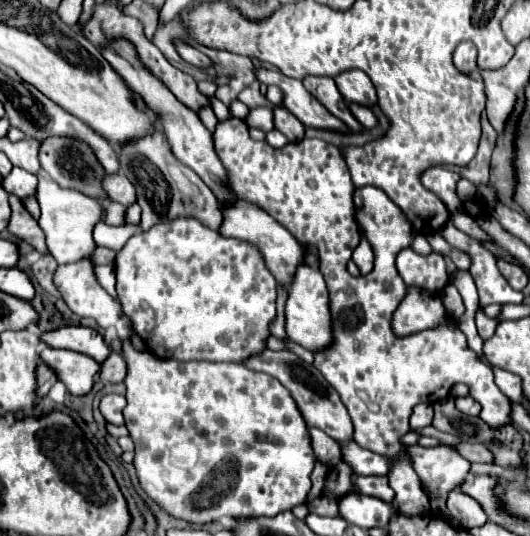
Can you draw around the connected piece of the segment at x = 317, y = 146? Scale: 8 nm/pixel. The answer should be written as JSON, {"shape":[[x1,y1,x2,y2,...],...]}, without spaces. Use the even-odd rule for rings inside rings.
{"shape":[[242,120,218,122,212,138,214,138,214,146,216,146,216,154,218,154,220,162,224,162,224,166,228,166,228,178,230,178,228,182,232,182,232,190,236,190,236,194,240,194,242,200,248,200,248,202,256,204,258,208,264,208,274,220,278,220,282,224,286,222,288,224,286,230,290,230,290,234,294,234,294,238,300,242,300,246,304,250,310,246,318,250,320,272,326,280,328,294,330,294,332,342,324,350,314,352,314,366,324,374,328,384,340,394,340,398,352,418,352,424,354,424,352,440,356,440,358,446,368,448,372,452,384,454,388,458,400,458,400,460,392,462,392,470,388,472,390,486,396,492,396,496,392,500,394,510,404,516,428,514,430,512,428,496,424,496,422,484,404,454,404,446,398,442,400,436,408,432,408,418,412,414,412,408,420,402,436,402,438,398,446,398,454,384,466,384,470,388,472,398,476,398,476,402,480,402,480,406,482,406,480,418,484,422,488,422,494,428,510,422,510,400,494,384,492,368,484,360,480,360,474,350,468,348,464,334,456,328,454,322,450,322,448,326,430,330,428,336,420,336,420,340,400,340,390,330,390,316,406,292,406,284,402,282,396,264,394,264,396,254,402,248,406,248,398,256,398,258,406,258,404,260,406,270,428,270,428,292,432,292,432,294,438,294,448,284,444,256,436,254,436,252,422,256,422,254,414,252,412,248,408,248,412,242,412,226,406,220,406,216,398,210,398,206,394,206,394,202,382,190,378,190,374,186,364,186,364,188,355,190,348,166,346,166,342,154,336,152,332,144,318,140,318,138,312,138,312,140,304,138,302,142,290,142,288,146,276,150,276,148,268,146,268,142,252,140,248,134,248,126,242,124],[354,206,356,206,356,220,358,220,360,232,370,242,372,252,374,252,374,268,367,276,354,277,347,270,352,252,360,244,360,234,358,234,358,226,354,220]]}

